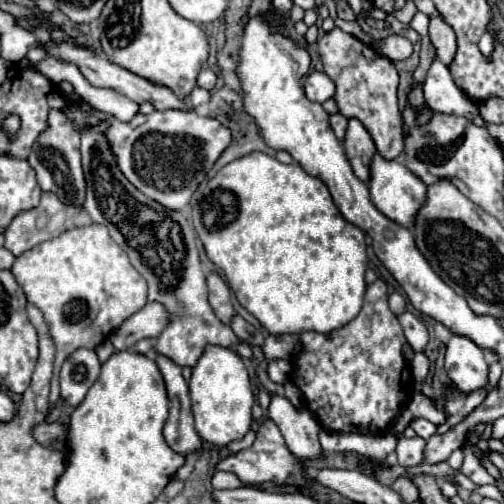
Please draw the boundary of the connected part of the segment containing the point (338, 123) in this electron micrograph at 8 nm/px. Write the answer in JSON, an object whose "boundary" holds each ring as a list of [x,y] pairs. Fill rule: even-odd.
{"boundary":[[[340,113],[330,115],[330,127],[332,127],[334,135],[338,137],[338,141],[344,141],[344,133],[348,129],[348,119],[344,115],[340,115]]]}

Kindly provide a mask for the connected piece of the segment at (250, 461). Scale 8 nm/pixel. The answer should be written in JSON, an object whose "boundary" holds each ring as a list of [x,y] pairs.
{"boundary":[[[266,419],[264,425],[258,429],[258,435],[256,435],[256,441],[240,451],[240,453],[234,453],[230,455],[228,459],[224,459],[222,463],[218,463],[220,471],[232,471],[240,477],[240,481],[244,485],[254,485],[254,483],[262,483],[262,481],[276,481],[280,485],[296,485],[298,489],[302,489],[304,485],[308,485],[304,479],[302,479],[302,465],[296,457],[290,455],[286,443],[284,443],[284,437],[280,433],[280,429],[274,425],[274,421]]]}

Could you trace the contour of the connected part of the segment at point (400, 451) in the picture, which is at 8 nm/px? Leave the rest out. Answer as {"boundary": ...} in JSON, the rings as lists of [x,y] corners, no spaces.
{"boundary":[[[400,437],[396,455],[398,455],[398,465],[402,467],[416,467],[422,461],[422,451],[424,451],[426,441],[422,437]]]}

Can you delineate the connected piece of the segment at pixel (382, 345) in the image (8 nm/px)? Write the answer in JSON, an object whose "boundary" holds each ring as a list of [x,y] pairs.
{"boundary":[[[376,279],[372,285],[366,287],[364,305],[356,319],[348,325],[334,329],[330,333],[302,333],[300,335],[302,351],[296,357],[296,387],[304,393],[306,407],[310,413],[318,417],[324,429],[340,431],[340,433],[376,433],[372,429],[374,417],[396,417],[402,409],[402,401],[408,401],[412,389],[412,373],[410,365],[402,355],[402,345],[406,343],[404,331],[398,323],[398,317],[388,309],[388,289],[382,279]]]}

